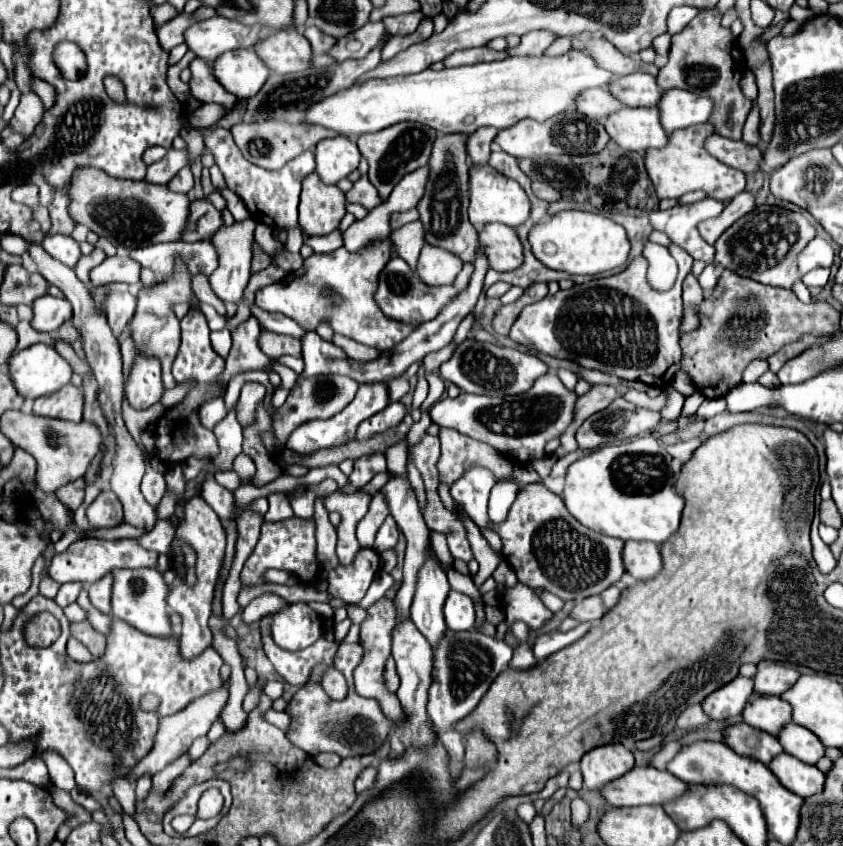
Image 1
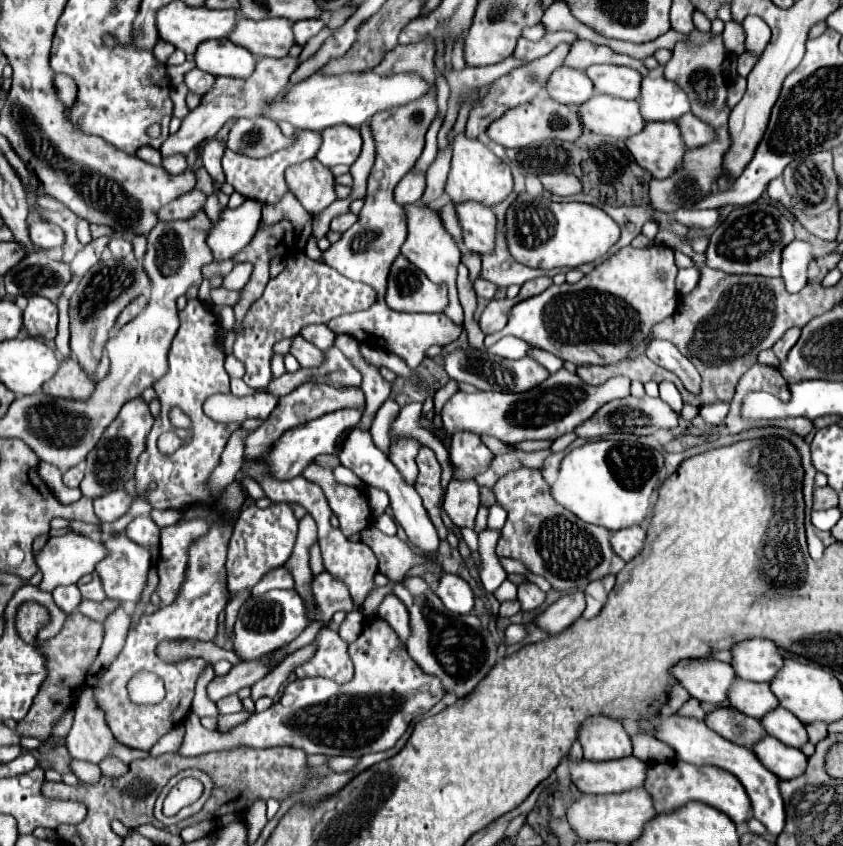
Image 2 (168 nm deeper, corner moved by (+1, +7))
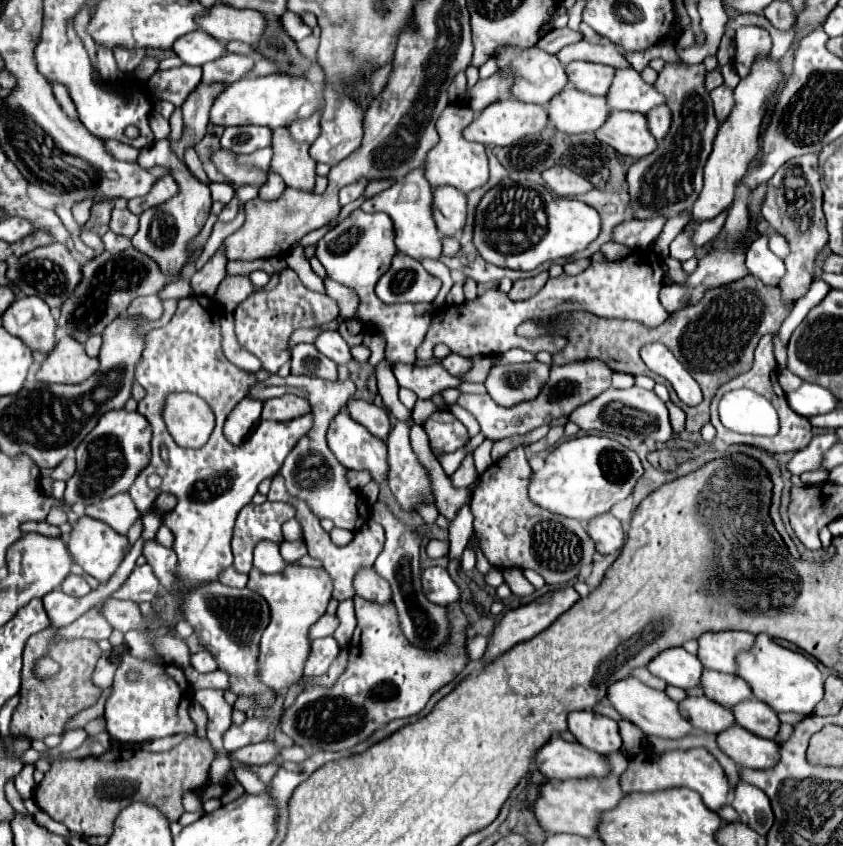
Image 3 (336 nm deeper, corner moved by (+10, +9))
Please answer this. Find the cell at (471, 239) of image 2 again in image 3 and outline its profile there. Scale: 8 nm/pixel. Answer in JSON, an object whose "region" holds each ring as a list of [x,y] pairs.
{"region":[[[450,186],[432,190],[432,196],[432,214],[438,232],[444,236],[458,234],[466,220],[466,196],[460,194],[460,190],[452,190]]]}

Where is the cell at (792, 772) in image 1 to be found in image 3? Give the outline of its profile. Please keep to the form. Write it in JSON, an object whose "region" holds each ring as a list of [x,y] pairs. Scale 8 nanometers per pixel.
{"region":[[[738,724],[732,726],[732,730],[724,730],[724,734],[718,734],[716,744],[740,768],[762,770],[776,766],[780,760],[776,742],[760,738]]]}

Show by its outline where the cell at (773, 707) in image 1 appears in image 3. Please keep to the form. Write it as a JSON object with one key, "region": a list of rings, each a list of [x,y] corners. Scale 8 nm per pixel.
{"region":[[[704,670],[702,690],[706,698],[722,704],[724,708],[732,708],[752,696],[750,686],[740,676],[722,674],[716,670]]]}

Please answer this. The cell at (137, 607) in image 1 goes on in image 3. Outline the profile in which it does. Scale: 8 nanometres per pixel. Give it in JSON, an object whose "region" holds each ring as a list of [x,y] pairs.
{"region":[[[82,516],[72,526],[70,538],[68,538],[66,546],[68,546],[68,552],[72,554],[72,560],[86,574],[98,578],[100,582],[106,582],[116,572],[116,568],[120,566],[120,562],[124,560],[126,550],[128,550],[128,540],[126,540],[126,536],[118,534],[116,530],[112,530],[108,524],[104,524],[100,520],[94,520],[94,518],[88,518],[88,516]]]}

